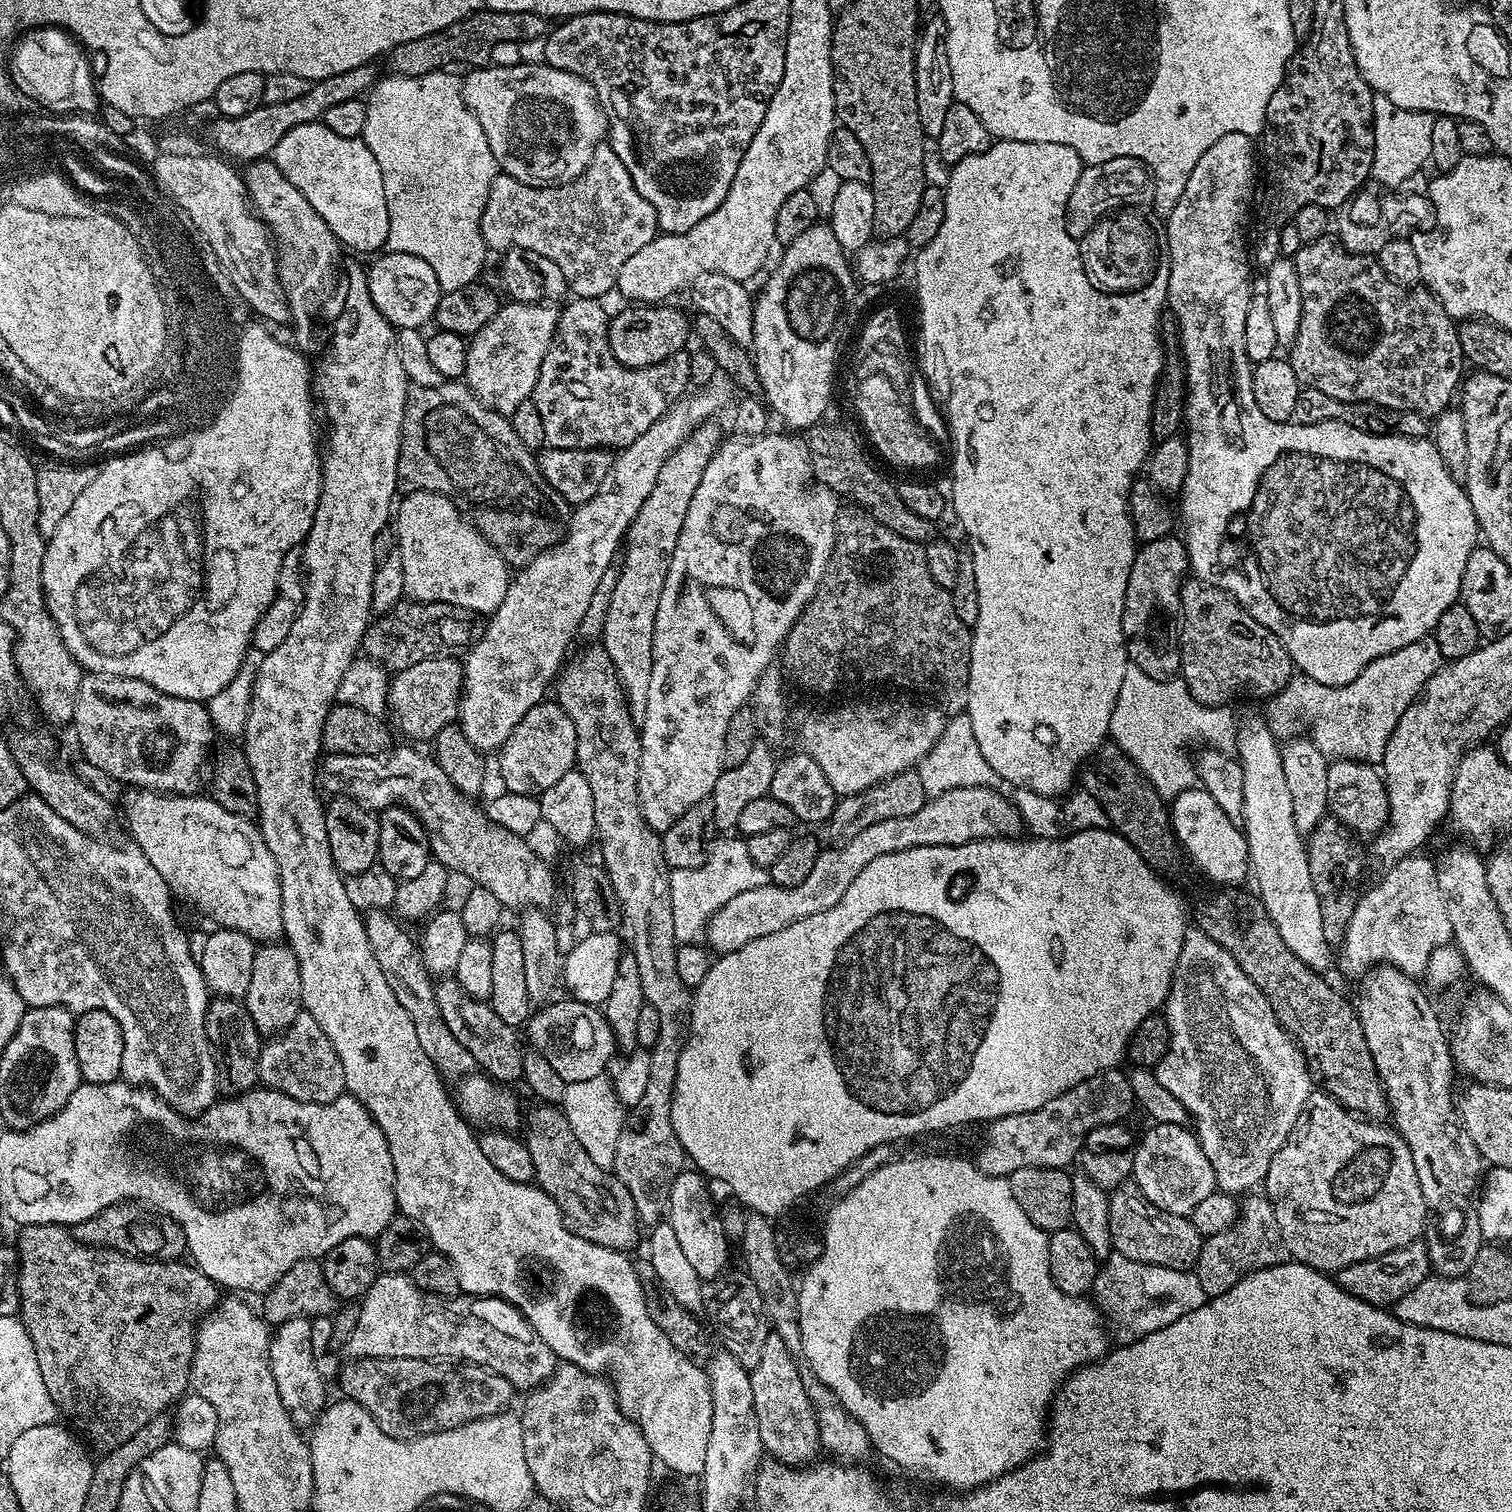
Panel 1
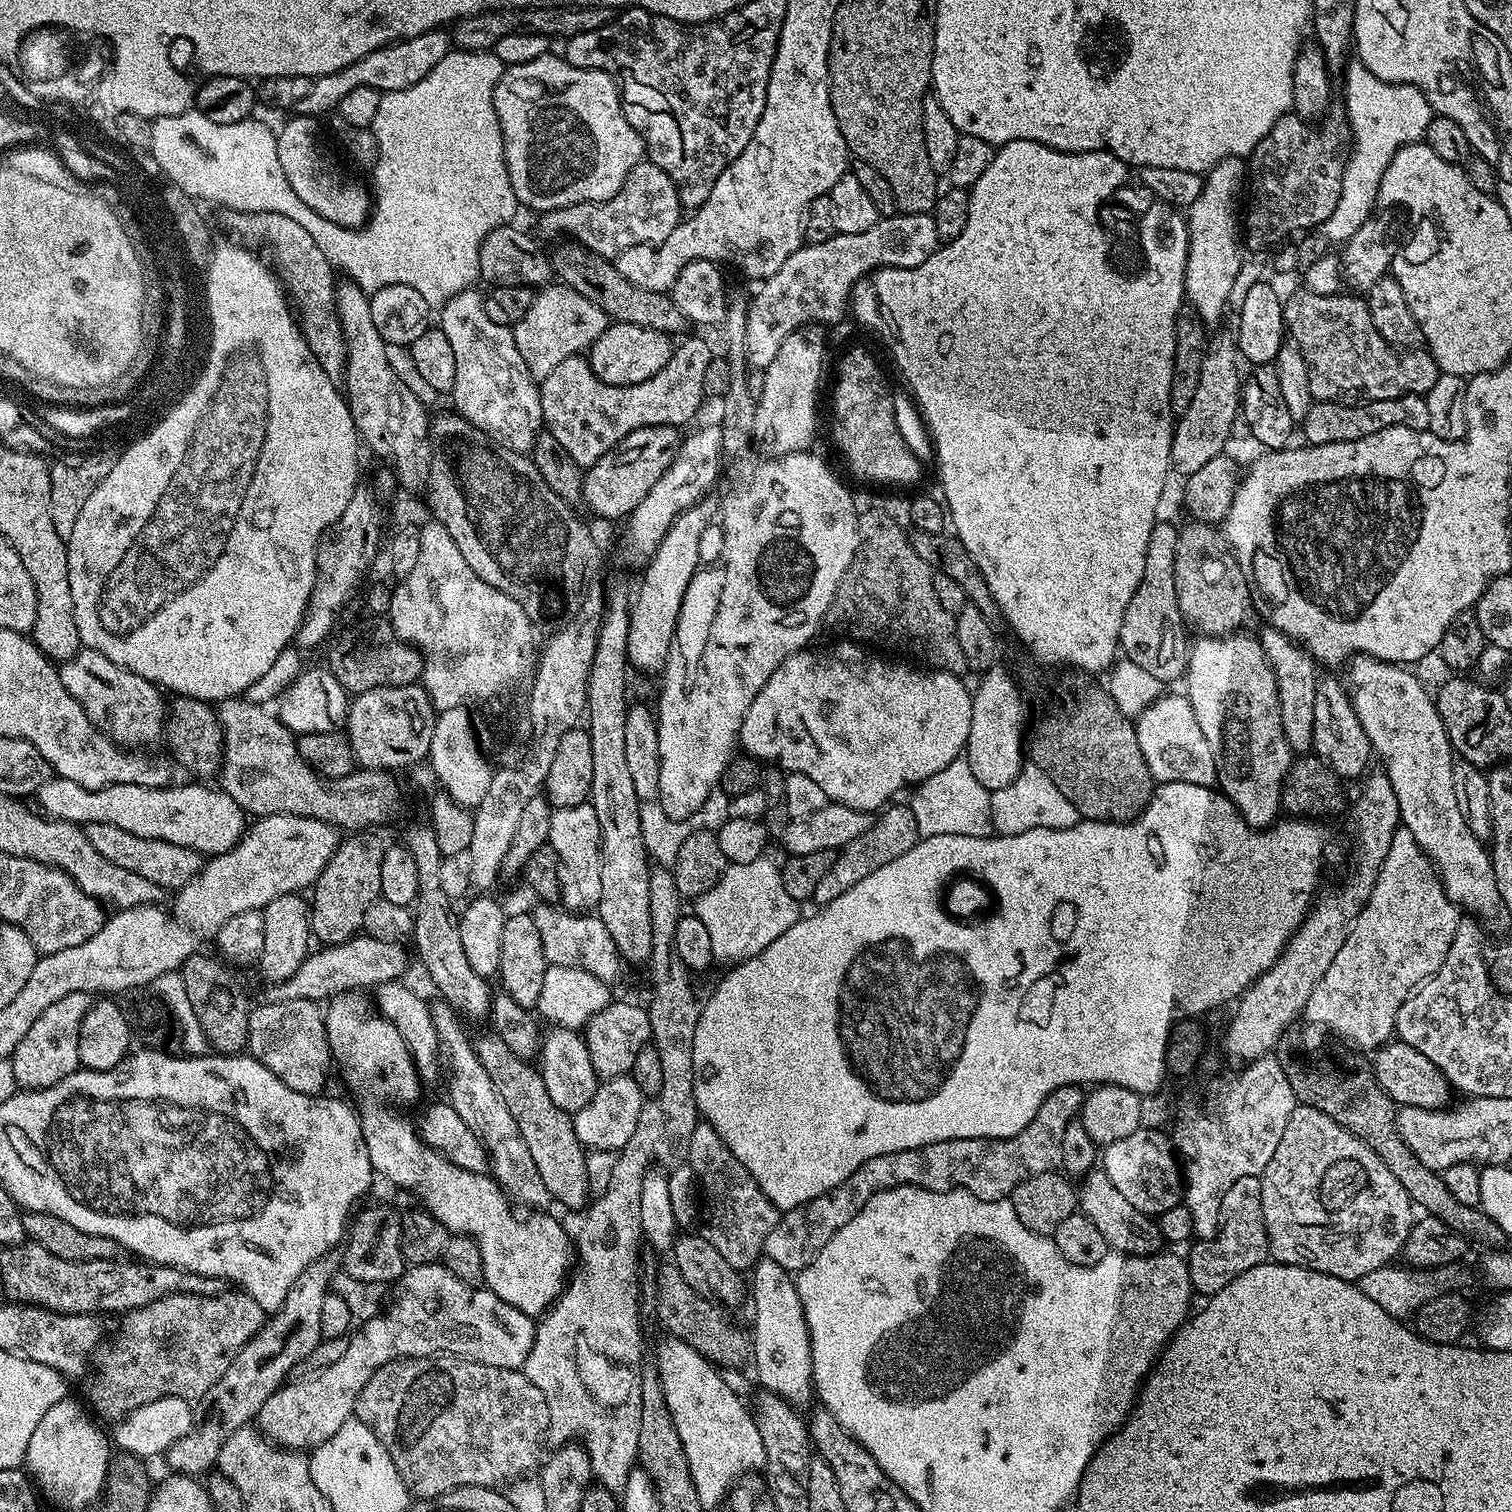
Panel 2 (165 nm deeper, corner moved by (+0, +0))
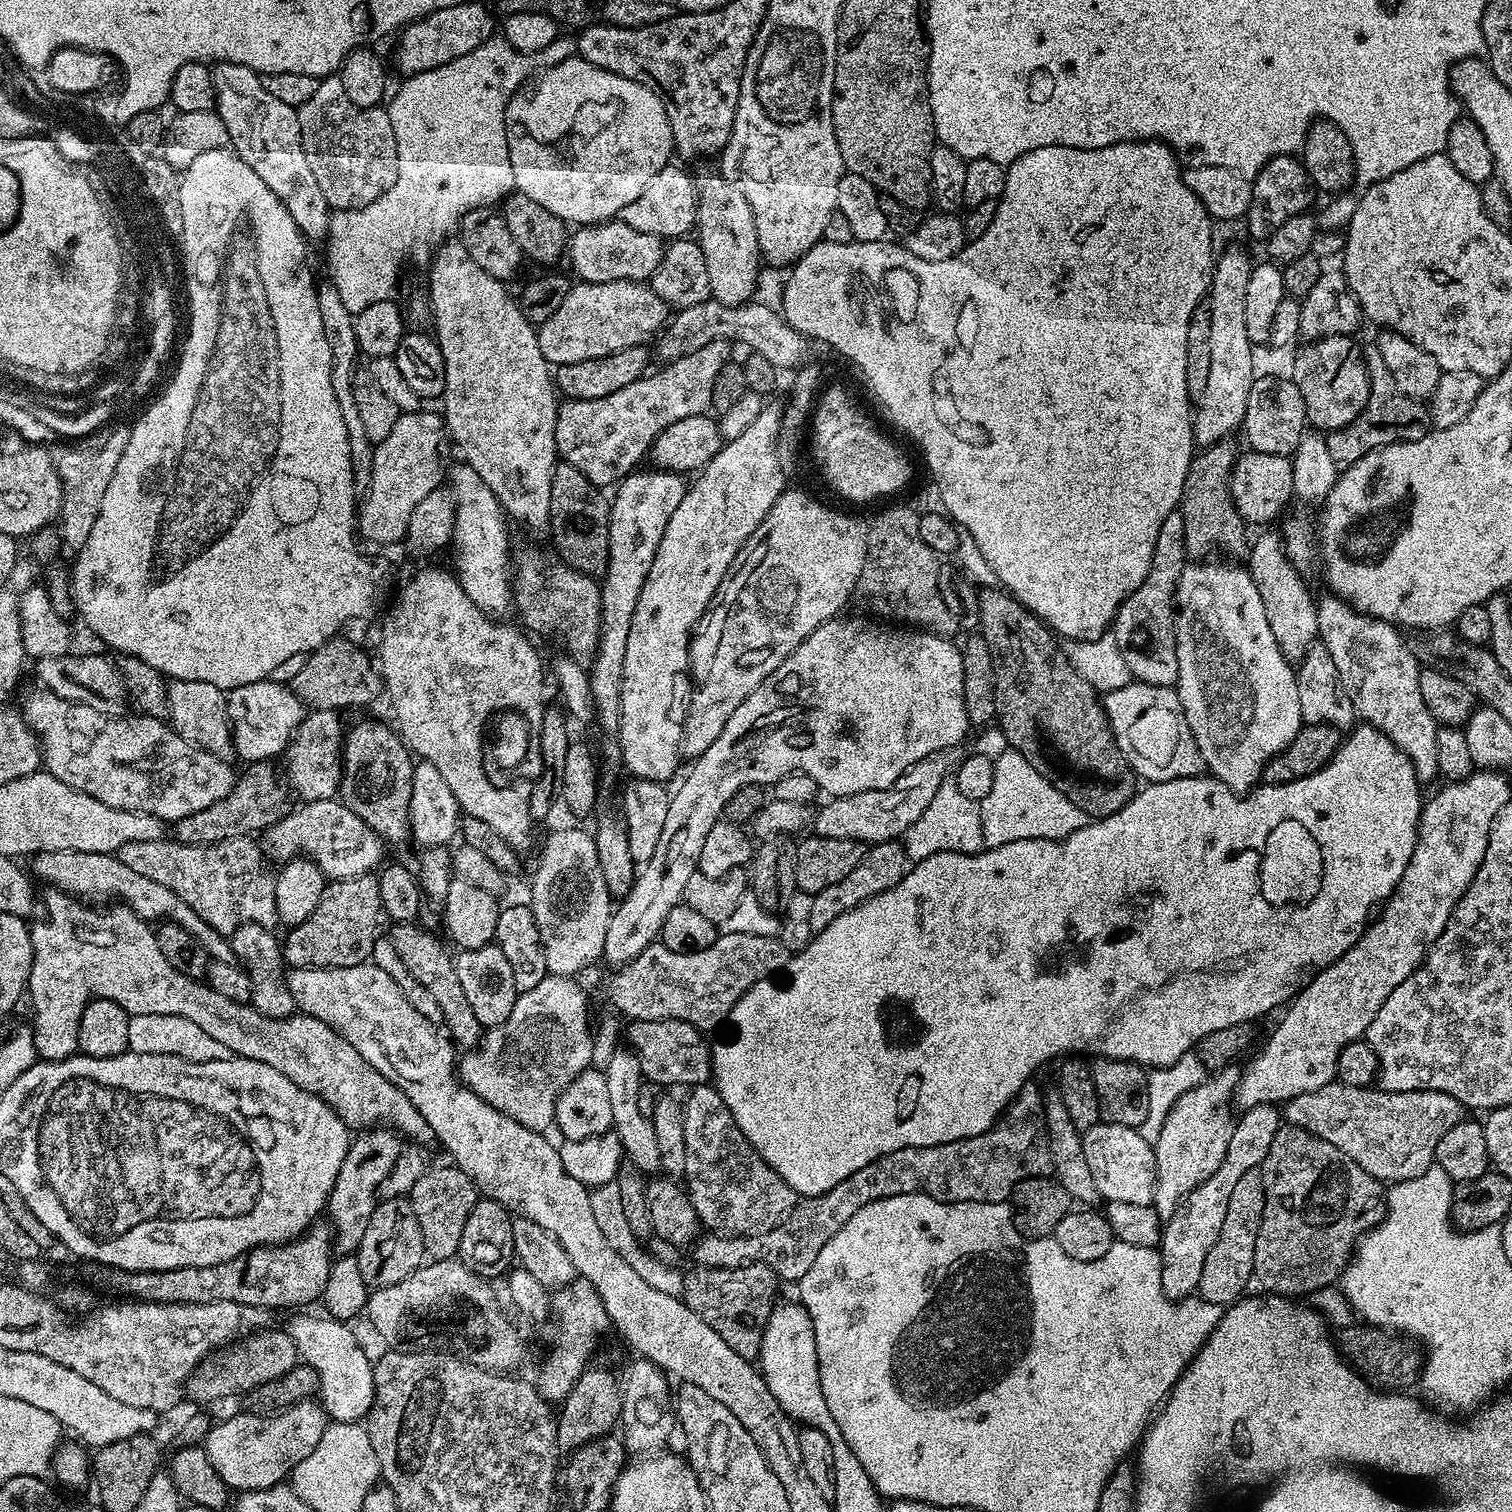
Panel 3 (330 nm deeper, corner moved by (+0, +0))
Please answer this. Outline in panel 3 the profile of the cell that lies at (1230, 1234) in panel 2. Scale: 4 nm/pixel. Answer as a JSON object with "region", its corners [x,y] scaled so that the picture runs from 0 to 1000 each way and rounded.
{"region":[[[833,772],[824,774],[813,790],[811,808],[808,808],[808,816],[806,816],[806,821],[803,821],[800,829],[798,829],[792,853],[794,859],[812,864],[817,862],[826,854],[825,849],[829,847],[829,821],[832,821],[832,813],[835,811],[835,800],[837,798],[837,787]]]}

